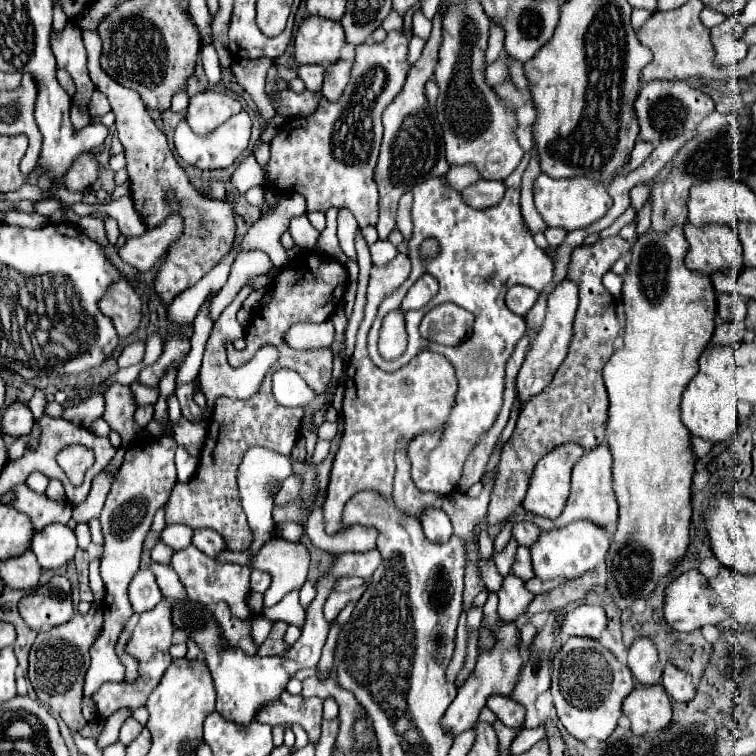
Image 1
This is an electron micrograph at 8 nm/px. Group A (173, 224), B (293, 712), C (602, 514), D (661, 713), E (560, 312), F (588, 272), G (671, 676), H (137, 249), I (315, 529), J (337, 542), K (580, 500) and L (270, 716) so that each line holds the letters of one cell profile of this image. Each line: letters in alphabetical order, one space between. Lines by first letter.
A H
B L
C K
D
E
F
G
I J

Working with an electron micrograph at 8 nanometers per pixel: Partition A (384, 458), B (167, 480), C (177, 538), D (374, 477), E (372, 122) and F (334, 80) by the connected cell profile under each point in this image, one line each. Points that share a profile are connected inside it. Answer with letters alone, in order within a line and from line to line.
A D
B
C
E
F

